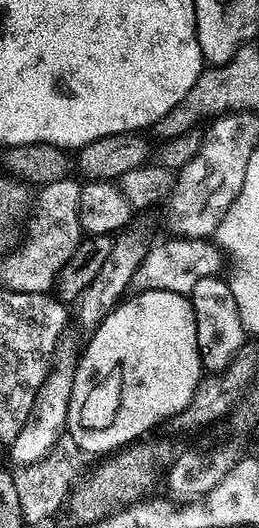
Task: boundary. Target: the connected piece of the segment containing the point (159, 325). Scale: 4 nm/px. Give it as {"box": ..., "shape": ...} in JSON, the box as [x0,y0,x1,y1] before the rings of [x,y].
{"box":[66,290,202,456],"shape":[[[141,290],[133,293],[117,302],[116,309],[110,311],[102,320],[102,324],[87,339],[88,347],[77,357],[74,362],[74,388],[70,392],[70,408],[68,409],[68,424],[66,433],[71,436],[78,448],[88,456],[107,456],[115,451],[122,450],[130,443],[143,439],[147,430],[155,428],[159,422],[175,419],[176,415],[182,413],[190,404],[190,400],[196,395],[196,389],[202,377],[200,364],[200,349],[198,348],[198,328],[194,320],[194,308],[191,297],[179,294],[178,292],[158,292],[157,290]]]}

